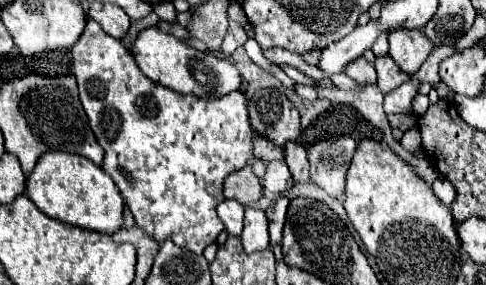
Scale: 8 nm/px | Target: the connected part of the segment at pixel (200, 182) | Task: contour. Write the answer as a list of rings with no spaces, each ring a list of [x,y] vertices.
[[[88,19],[86,31],[72,47],[72,73],[78,79],[80,101],[90,119],[96,141],[104,149],[102,169],[112,177],[130,207],[136,225],[156,243],[170,239],[174,245],[200,255],[224,231],[224,223],[216,215],[222,199],[224,177],[246,167],[252,159],[252,129],[246,113],[246,97],[232,91],[222,99],[194,99],[194,95],[178,95],[142,75],[130,51],[120,39],[106,35],[94,19]]]

